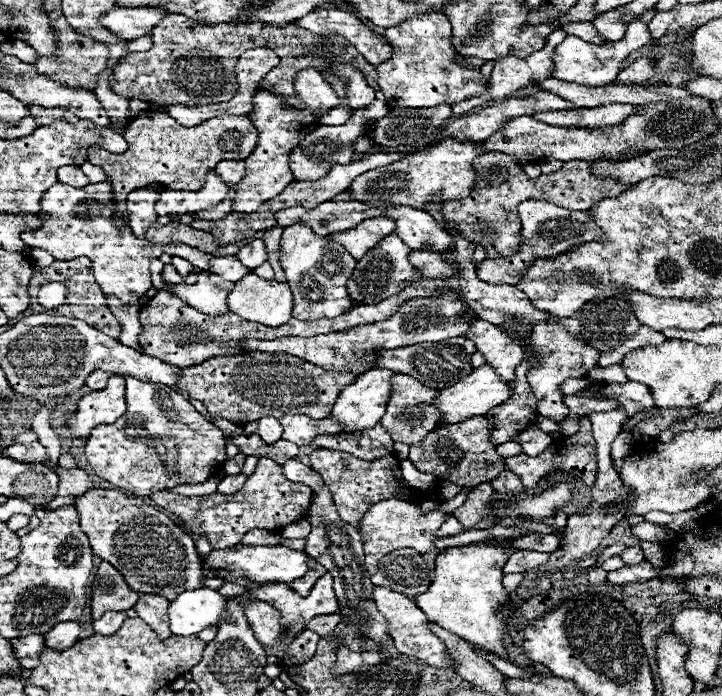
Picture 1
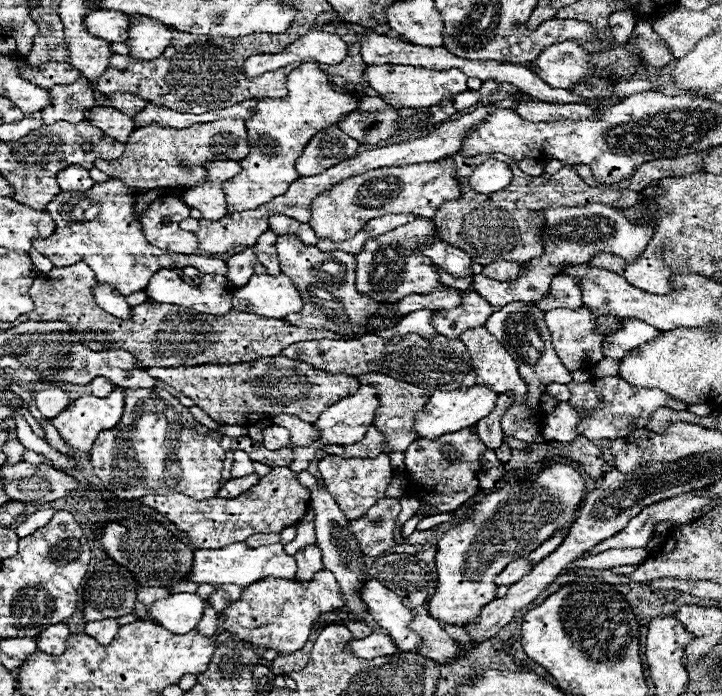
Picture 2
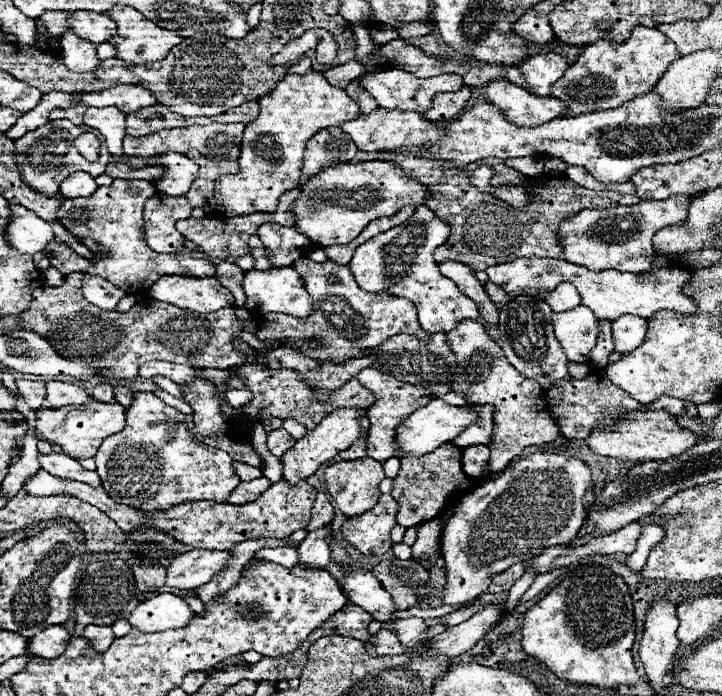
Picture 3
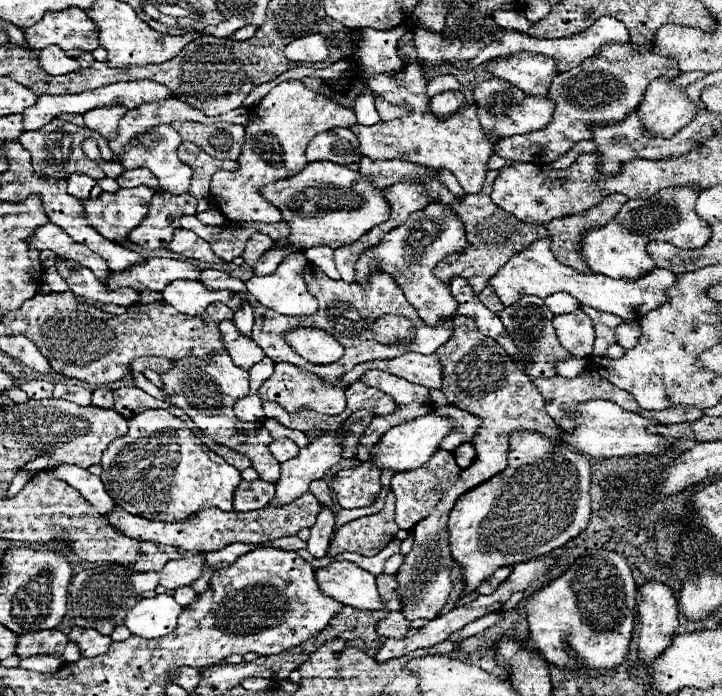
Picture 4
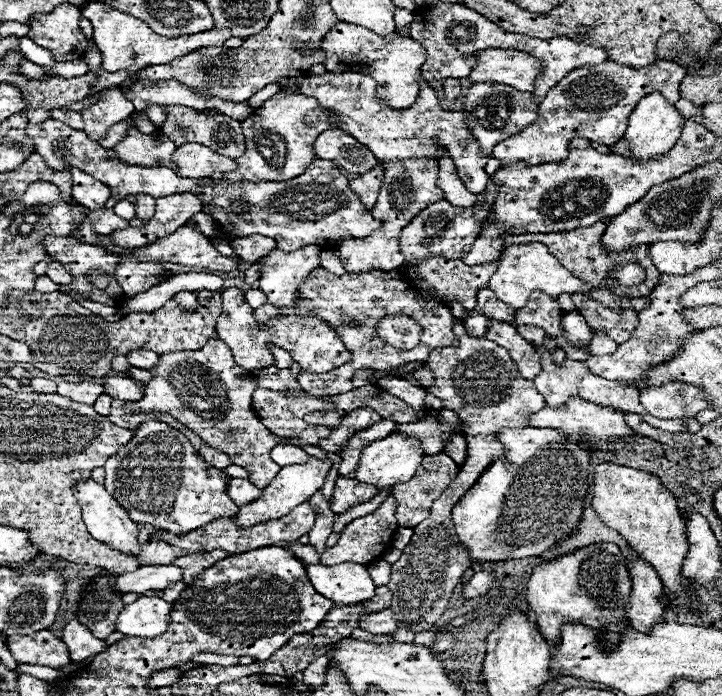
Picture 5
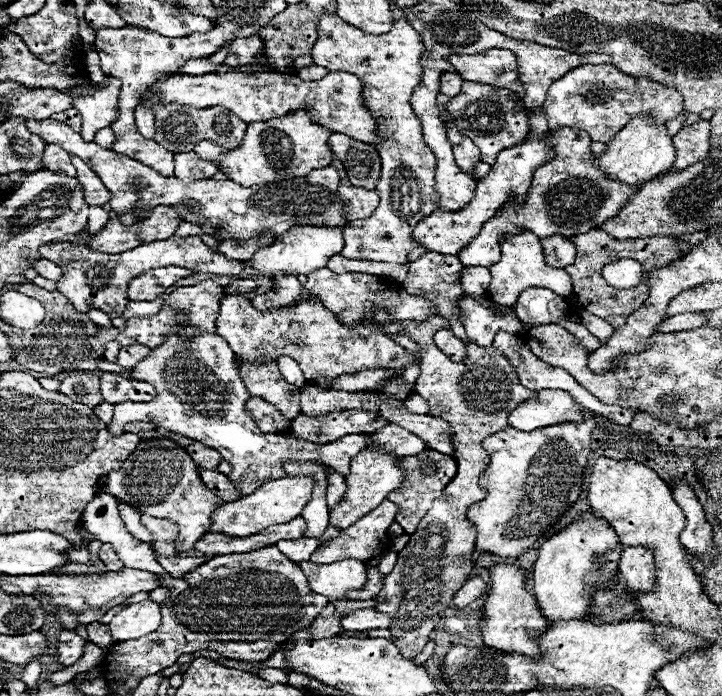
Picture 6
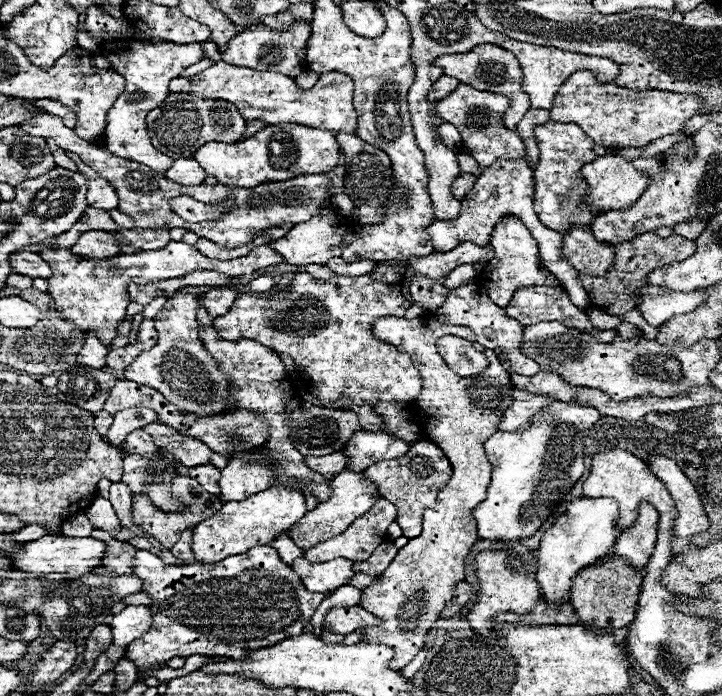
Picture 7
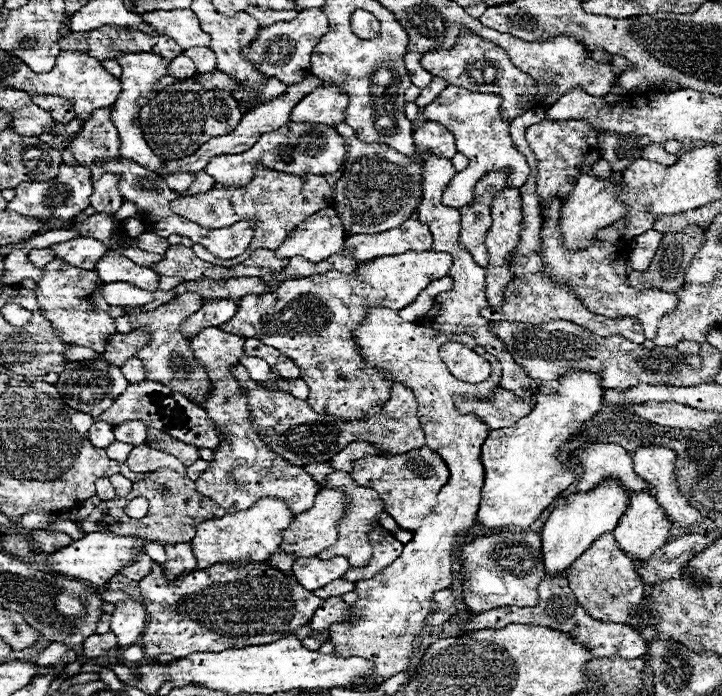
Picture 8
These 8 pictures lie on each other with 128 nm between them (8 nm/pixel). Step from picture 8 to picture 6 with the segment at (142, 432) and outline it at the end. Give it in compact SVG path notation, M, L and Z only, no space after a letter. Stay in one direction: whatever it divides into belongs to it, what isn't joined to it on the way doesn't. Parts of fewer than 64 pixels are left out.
M212 332L196 334L192 342L168 338L160 350L152 350L152 354L144 358L144 362L138 362L132 370L136 380L144 380L156 388L156 398L150 402L126 401L114 405L114 418L108 430L112 434L122 434L124 424L128 422L154 422L170 432L198 440L218 450L224 460L230 462L232 474L228 474L228 478L238 484L242 494L252 494L252 490L258 490L264 482L282 478L286 474L282 468L284 458L316 460L332 466L338 474L348 476L352 458L364 450L368 442L372 442L370 434L348 434L338 442L316 446L296 436L260 432L252 414L246 410L250 392L240 380L236 356L228 342Z

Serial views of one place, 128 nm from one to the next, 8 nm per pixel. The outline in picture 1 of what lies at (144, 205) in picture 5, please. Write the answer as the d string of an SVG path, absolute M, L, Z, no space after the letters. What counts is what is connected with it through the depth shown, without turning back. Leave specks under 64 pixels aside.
M56 182L44 192L40 200L38 218L42 222L40 228L20 234L26 246L44 248L54 258L64 258L64 260L80 258L80 256L92 258L94 276L102 292L126 304L138 302L152 288L148 264L152 258L160 258L162 254L180 256L188 260L192 266L208 270L212 274L220 274L224 280L230 280L230 282L238 282L244 274L252 272L244 268L236 256L216 258L188 244L152 244L146 238L134 236L128 226L116 226L112 220L112 184L110 182L88 184L84 188L72 188L68 184Z

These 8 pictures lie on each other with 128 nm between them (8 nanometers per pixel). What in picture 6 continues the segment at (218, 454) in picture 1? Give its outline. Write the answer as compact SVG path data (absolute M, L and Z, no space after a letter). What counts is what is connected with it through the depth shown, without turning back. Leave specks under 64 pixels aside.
M150 438L140 440L136 450L124 460L120 470L108 474L108 494L116 496L120 502L130 504L140 514L150 514L154 518L166 518L178 524L176 550L192 550L192 542L200 538L212 526L212 514L224 502L204 486L200 478L200 468L194 464L192 456L180 448L170 438Z

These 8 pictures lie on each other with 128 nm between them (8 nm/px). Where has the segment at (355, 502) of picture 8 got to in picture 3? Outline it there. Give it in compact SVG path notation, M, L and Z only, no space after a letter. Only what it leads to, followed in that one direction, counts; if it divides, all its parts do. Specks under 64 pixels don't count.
M380 496L372 510L342 524L342 538L366 556L382 556L392 546L390 530L396 524L396 512L398 502L392 496Z

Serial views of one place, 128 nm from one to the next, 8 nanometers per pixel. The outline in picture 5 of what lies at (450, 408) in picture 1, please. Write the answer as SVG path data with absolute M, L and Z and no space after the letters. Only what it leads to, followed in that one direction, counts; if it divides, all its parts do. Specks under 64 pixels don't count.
M394 432L394 434L386 436L386 438L382 438L382 440L372 442L370 446L366 446L362 450L360 464L356 468L356 480L374 484L378 490L392 488L396 482L406 482L408 478L412 478L414 472L418 470L418 466L422 464L424 456L426 454L424 454L424 448L418 442L418 438L410 438L410 436Z

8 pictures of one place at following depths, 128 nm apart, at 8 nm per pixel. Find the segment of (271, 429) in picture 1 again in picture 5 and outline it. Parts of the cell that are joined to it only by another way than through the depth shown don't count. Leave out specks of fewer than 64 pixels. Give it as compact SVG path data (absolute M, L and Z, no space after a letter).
M280 444L280 446L274 446L272 448L272 460L278 462L280 466L288 466L292 462L306 462L308 460L308 454L298 448L298 446L292 446L292 444Z

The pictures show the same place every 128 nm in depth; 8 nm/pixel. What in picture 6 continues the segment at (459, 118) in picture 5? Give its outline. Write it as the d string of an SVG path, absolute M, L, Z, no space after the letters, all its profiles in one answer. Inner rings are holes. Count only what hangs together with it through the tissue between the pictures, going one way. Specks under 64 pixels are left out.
M220 66L216 74L204 76L188 76L188 74L174 74L166 80L160 80L148 88L142 102L136 106L136 126L144 138L154 138L154 116L152 106L158 102L178 102L184 106L196 108L212 108L224 106L242 122L264 122L268 118L278 118L292 110L304 108L312 114L312 120L326 126L332 132L342 132L350 138L366 142L370 146L380 144L378 124L372 112L364 106L362 100L362 80L348 72L330 72L322 80L306 82L292 74L278 74L266 72L256 66ZM448 122L446 132L448 132L448 140L450 140L450 144L452 144L452 150L454 150L456 164L460 166L462 172L470 174L470 176L478 182L480 178L476 176L474 168L476 168L476 164L480 162L480 150L476 148L476 144L474 144L470 138L466 138L466 136L462 136L462 134L458 132L458 128L454 126L454 122Z

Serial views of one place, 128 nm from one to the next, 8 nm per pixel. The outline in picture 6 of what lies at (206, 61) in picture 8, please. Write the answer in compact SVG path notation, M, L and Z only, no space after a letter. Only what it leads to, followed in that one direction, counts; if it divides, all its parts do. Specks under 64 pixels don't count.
M260 36L252 38L236 38L228 44L228 58L224 60L228 66L244 66L244 64L254 64L256 58L260 58L260 50L264 50L264 44L260 42Z

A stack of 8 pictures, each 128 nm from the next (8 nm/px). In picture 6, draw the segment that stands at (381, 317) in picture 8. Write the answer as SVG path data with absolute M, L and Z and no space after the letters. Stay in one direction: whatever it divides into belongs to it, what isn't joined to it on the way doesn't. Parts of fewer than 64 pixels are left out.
M432 315L422 322L392 322L388 332L406 332L411 340L420 344L420 378L414 386L416 394L430 402L430 414L436 414L450 422L452 444L456 446L458 472L444 488L442 496L434 500L432 508L420 520L420 526L410 534L410 542L398 552L394 570L386 576L380 596L384 598L376 610L386 612L392 618L392 638L406 658L414 658L430 640L430 632L442 618L442 612L452 604L456 590L468 580L474 560L476 530L466 518L468 506L484 498L484 490L478 486L480 472L488 466L488 452L482 448L482 440L500 430L506 430L508 414L522 402L536 398L536 392L524 388L516 370L504 354L494 346L476 346L466 342L468 356L460 362L452 362L442 350L434 346L433 334L442 328L450 328L448 320Z

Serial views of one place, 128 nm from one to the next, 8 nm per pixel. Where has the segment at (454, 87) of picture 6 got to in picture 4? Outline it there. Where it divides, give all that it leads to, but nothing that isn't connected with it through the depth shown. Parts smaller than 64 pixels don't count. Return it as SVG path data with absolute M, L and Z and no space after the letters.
M450 90L450 92L444 92L444 94L436 94L430 100L430 110L436 118L448 118L456 110L460 110L462 104L464 104L464 94L458 92L458 90Z

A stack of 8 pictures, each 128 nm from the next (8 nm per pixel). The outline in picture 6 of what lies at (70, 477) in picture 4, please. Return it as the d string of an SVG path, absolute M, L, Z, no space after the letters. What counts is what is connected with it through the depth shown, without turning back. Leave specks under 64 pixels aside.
M98 492L98 494L88 502L88 506L86 506L84 514L82 514L82 524L84 524L84 528L86 528L92 536L96 536L96 540L100 540L102 544L106 544L106 542L112 544L112 548L116 550L116 554L120 556L120 560L124 562L126 568L136 568L136 570L140 568L140 570L152 570L154 574L164 574L162 566L160 566L160 564L156 562L156 558L154 558L152 546L146 544L146 542L136 540L136 538L126 530L122 518L120 518L120 512L118 512L118 502L116 502L114 496L106 494L106 492Z

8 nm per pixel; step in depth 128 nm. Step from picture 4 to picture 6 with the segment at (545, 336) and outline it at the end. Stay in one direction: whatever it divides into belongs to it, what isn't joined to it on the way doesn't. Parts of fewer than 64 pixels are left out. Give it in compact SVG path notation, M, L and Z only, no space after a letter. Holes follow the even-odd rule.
M528 288L520 294L518 302L514 304L514 314L524 324L558 324L564 326L580 344L584 344L586 350L596 350L602 344L598 338L594 338L582 324L580 316L574 312L574 306L566 300L556 296L547 288ZM560 300L564 300L560 304Z

